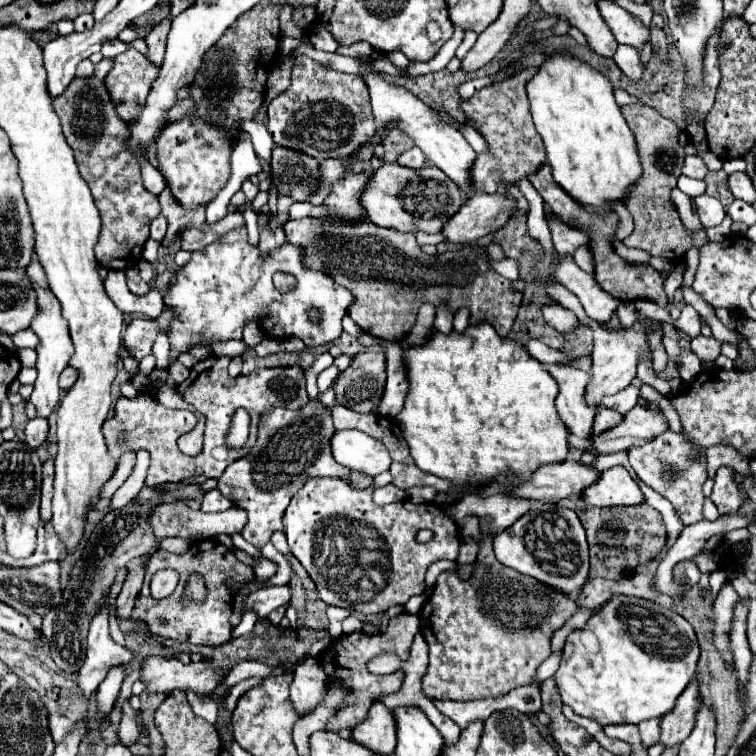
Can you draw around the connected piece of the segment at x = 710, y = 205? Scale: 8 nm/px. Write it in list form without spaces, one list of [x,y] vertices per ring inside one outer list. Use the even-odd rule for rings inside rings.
[[[707,193],[696,197],[694,201],[705,229],[719,225],[725,218],[726,214],[721,202]]]

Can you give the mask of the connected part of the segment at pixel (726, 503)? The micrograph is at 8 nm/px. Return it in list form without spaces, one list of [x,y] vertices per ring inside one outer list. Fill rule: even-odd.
[[[719,467],[717,469],[711,499],[717,505],[721,515],[735,513],[743,505],[743,497],[739,495],[737,485],[735,485],[735,471],[731,467]]]

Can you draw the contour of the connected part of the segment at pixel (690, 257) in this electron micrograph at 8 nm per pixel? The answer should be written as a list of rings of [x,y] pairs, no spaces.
[[[691,247],[691,249],[689,249],[689,251],[685,254],[685,262],[687,265],[685,281],[687,281],[687,285],[691,285],[691,281],[693,281],[693,273],[695,273],[695,269],[698,267],[699,257],[699,247]]]

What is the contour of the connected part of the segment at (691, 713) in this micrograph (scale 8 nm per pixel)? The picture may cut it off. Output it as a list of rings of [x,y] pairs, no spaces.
[[[697,679],[687,685],[687,689],[681,693],[681,697],[675,703],[675,709],[661,717],[659,723],[659,743],[665,747],[679,745],[693,729],[695,713],[699,705],[699,685]]]

